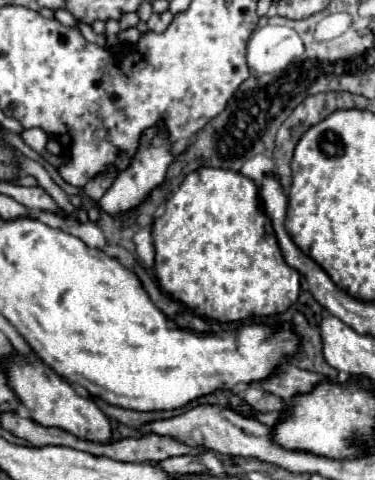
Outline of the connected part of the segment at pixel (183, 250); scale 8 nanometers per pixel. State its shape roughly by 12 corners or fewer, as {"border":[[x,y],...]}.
{"border":[[191,172],[153,222],[159,287],[205,318],[285,312],[301,276],[259,186]]}

